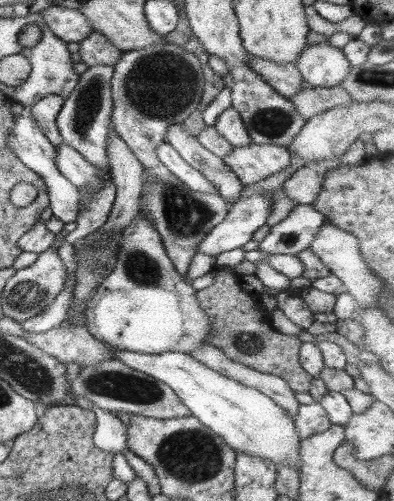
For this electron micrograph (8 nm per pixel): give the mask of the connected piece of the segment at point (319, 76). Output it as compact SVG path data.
M328 42L307 44L294 64L301 77L314 88L339 86L352 66L342 49Z

